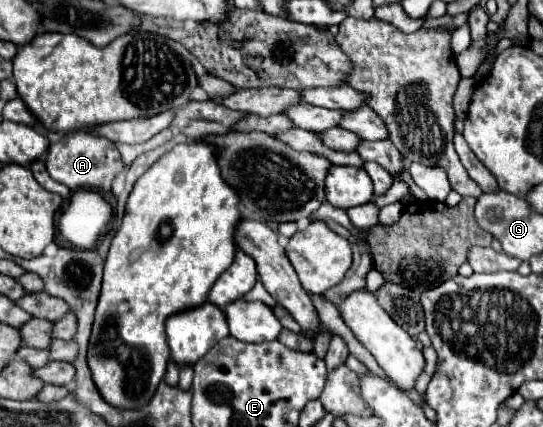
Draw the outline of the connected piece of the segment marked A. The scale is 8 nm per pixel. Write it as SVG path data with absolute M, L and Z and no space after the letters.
M74 132L62 136L58 142L52 142L48 146L46 168L56 182L66 184L70 190L78 190L84 186L110 190L114 176L122 170L122 160L114 142L102 136L94 136L92 132Z

